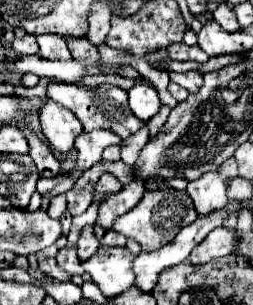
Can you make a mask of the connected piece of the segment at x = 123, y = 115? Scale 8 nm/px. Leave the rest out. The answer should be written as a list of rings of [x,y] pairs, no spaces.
[[[49,80],[47,98],[65,106],[67,110],[71,110],[81,120],[81,124],[87,132],[105,128],[105,130],[119,134],[125,140],[129,134],[137,132],[143,126],[143,122],[135,120],[135,114],[127,106],[127,92],[123,88],[117,88],[111,84],[81,86],[81,84],[65,84],[65,82],[57,82],[57,80]]]

